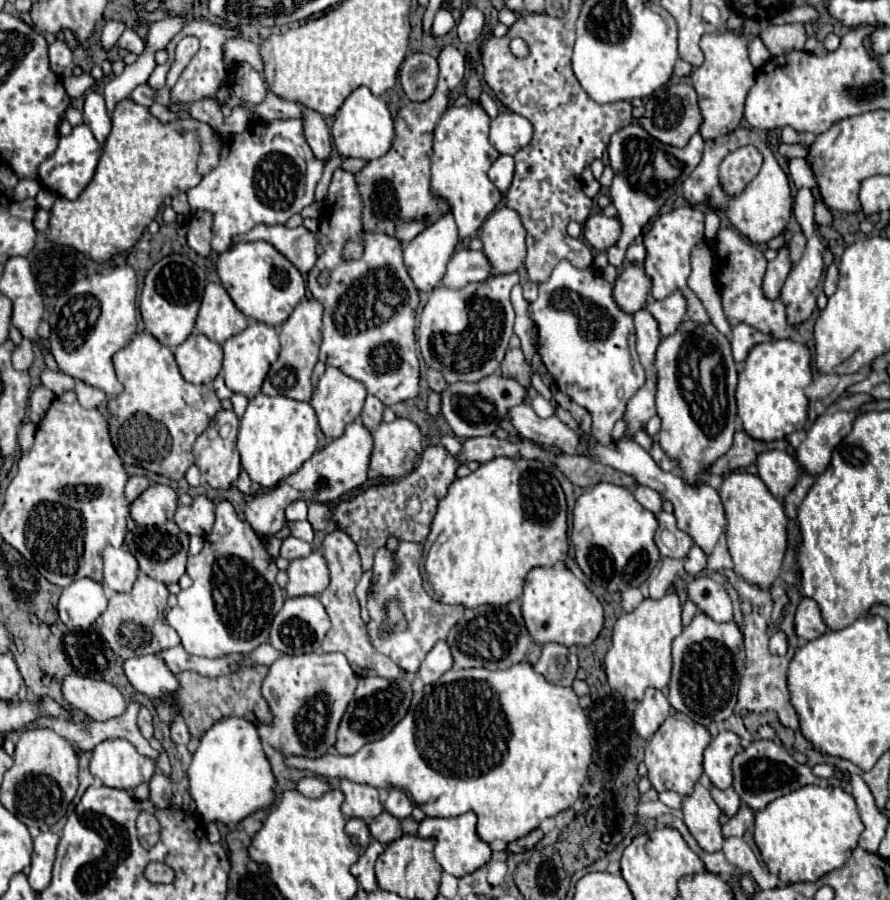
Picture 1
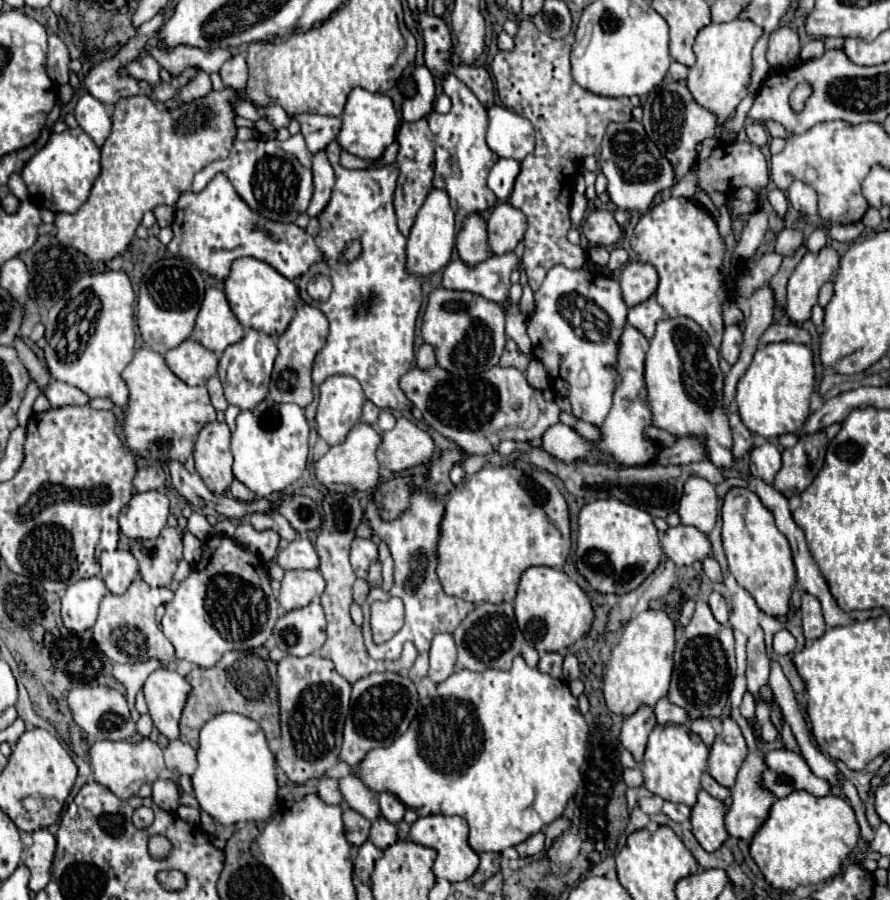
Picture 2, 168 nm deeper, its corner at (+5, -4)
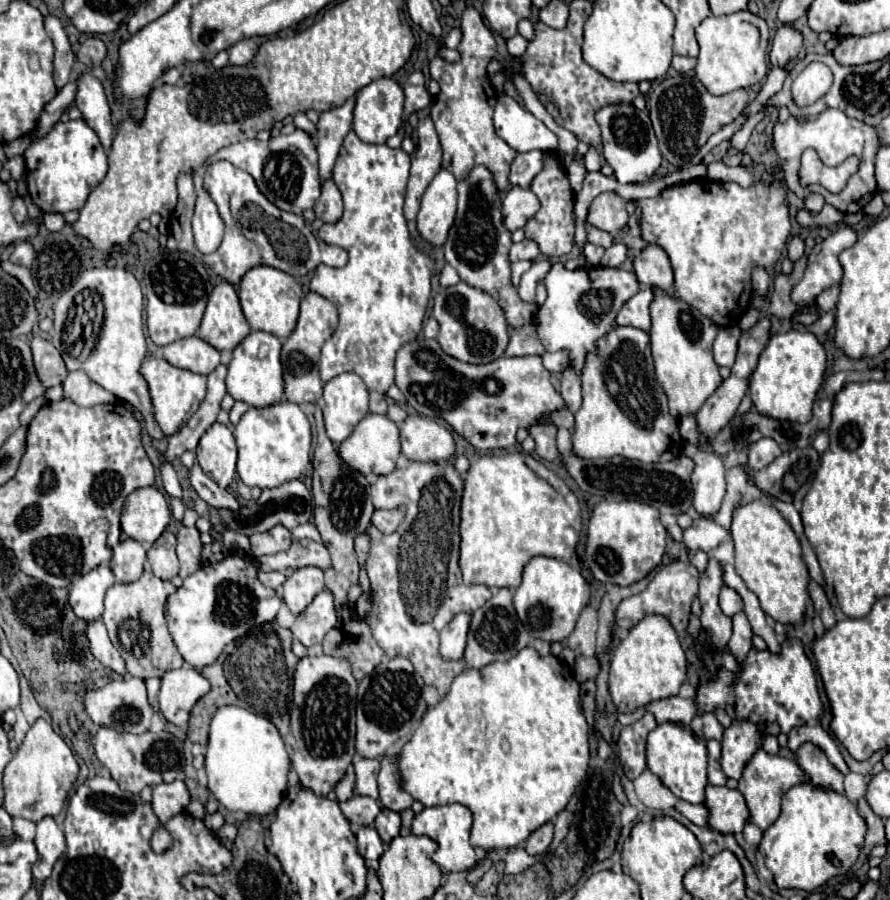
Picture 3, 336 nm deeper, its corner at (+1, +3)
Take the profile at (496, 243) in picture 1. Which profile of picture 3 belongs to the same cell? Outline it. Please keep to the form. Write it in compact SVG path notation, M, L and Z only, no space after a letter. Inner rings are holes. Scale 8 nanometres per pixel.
M513 186L503 198L503 222L509 232L523 228L539 210L539 200L529 188Z

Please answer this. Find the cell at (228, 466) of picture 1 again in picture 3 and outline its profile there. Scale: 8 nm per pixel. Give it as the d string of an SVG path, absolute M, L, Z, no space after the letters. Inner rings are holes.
M221 422L209 426L209 430L201 436L197 446L197 462L201 456L203 472L215 480L221 488L227 488L235 478L235 462L237 462L237 446L231 428Z

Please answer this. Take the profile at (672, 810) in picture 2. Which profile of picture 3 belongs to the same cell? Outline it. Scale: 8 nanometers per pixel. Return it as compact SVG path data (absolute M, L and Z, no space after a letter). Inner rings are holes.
M677 800L675 808L685 816L689 818L693 824L697 826L707 826L707 808L703 804L689 804L685 800Z

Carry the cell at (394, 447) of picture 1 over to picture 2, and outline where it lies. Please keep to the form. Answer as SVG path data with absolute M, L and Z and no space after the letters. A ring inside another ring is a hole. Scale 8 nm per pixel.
M405 417L397 419L397 425L391 431L383 433L381 447L377 449L381 467L395 473L429 463L433 455L435 443L431 435Z

